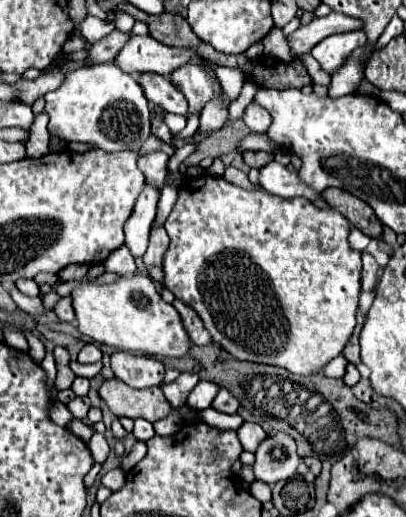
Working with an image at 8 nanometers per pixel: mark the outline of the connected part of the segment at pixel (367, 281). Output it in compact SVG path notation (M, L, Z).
M363 252L363 290L365 292L373 292L375 290L375 284L379 280L379 264L375 262L375 258L369 254L369 252Z

